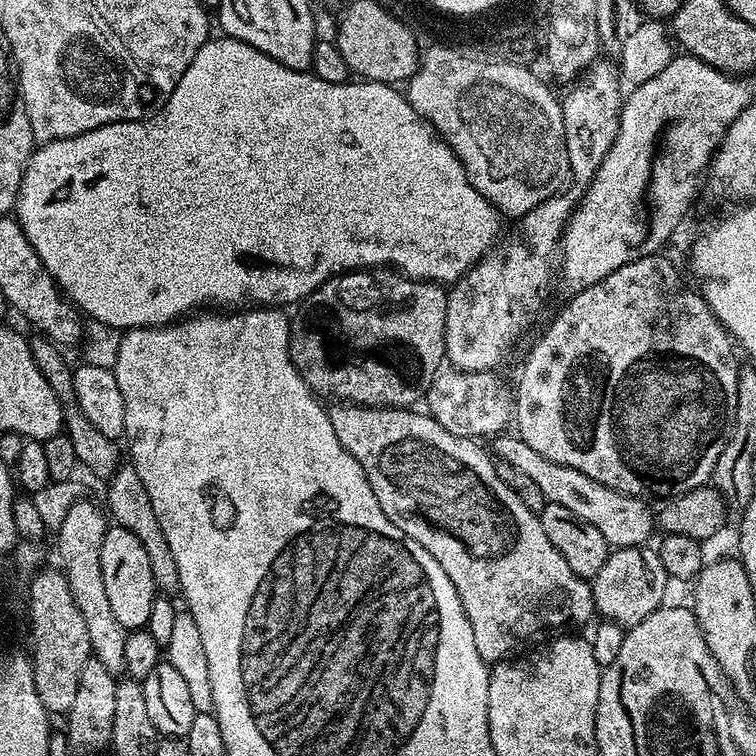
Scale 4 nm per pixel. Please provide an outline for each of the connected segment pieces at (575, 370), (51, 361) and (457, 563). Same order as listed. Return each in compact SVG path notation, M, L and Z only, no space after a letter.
M664 254L643 256L634 262L626 262L626 266L618 266L614 274L606 274L606 278L594 282L594 286L583 288L571 299L553 318L552 325L537 338L536 345L529 350L524 360L516 392L514 388L514 428L520 439L526 442L526 446L538 450L542 458L562 466L574 466L574 470L582 470L582 474L594 478L594 482L602 482L602 486L610 486L628 496L648 498L651 492L668 492L672 488L672 480L680 480L681 493L705 487L711 481L714 466L718 466L718 458L722 458L722 450L726 450L726 442L732 433L741 370L741 365L736 364L734 341L721 326L719 318L695 287L688 288L679 270Z
M42 334L33 335L29 339L31 353L34 354L35 365L42 371L42 376L46 382L50 383L50 388L55 397L59 399L59 405L63 410L64 432L73 443L74 450L77 451L81 465L88 468L96 476L110 478L122 462L119 445L112 439L106 438L96 427L93 427L90 420L82 413L81 403L74 389L73 367L68 364L61 352L61 347L48 337Z
M336 402L328 408L328 417L334 426L334 434L338 434L338 442L342 442L344 449L362 466L362 470L378 498L378 506L382 506L382 514L386 514L386 518L390 518L390 522L394 522L394 526L398 526L398 530L402 530L402 534L414 538L414 542L418 542L418 546L427 550L440 563L442 570L446 570L446 578L450 578L450 582L454 582L454 590L458 590L462 610L466 610L466 618L470 618L470 626L474 630L474 646L478 646L478 654L481 658L485 662L499 662L505 659L506 654L515 653L512 651L515 650L516 643L526 639L531 632L538 631L540 624L549 624L552 628L560 628L563 624L570 623L571 620L576 624L586 623L596 612L591 583L585 577L574 574L574 570L570 570L566 558L562 558L562 554L558 554L558 546L554 546L554 542L550 542L550 538L546 538L546 530L542 530L539 515L531 512L526 506L526 502L522 502L522 498L518 498L518 494L514 494L512 487L501 478L499 467L494 463L493 457L487 451L484 453L476 445L479 443L475 439L450 434L450 430L438 426L438 422L423 411L420 411L421 413L412 411L416 410L411 407L366 408L362 404Z

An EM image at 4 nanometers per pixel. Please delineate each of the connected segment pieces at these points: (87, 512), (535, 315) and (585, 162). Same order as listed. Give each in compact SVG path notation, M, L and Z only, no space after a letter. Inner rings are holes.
M88 498L74 502L58 531L60 556L64 559L62 571L68 579L70 594L74 594L74 602L77 603L78 610L82 610L82 618L86 618L92 656L98 662L102 662L102 666L106 666L106 670L110 670L112 676L120 678L125 675L126 658L122 654L122 649L126 647L126 630L110 611L106 585L102 583L100 551L110 527L110 520L105 509L101 505L100 508L96 504L91 504Z
M568 191L546 198L519 217L520 229L509 240L501 239L447 289L444 354L453 369L496 372L512 347L523 338L524 331L539 318L548 296L548 283L552 276L554 280L554 257L560 238L578 203L577 193L575 196Z
M600 58L571 85L568 97L563 97L560 109L566 138L566 154L571 183L587 186L614 146L618 134L620 112L624 108L625 93L620 93L622 77L611 59Z

